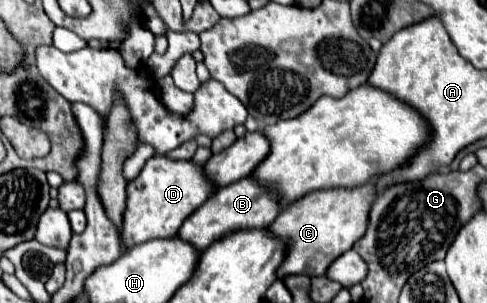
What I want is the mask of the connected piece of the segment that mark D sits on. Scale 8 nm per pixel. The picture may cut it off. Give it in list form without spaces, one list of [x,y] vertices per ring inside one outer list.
[[[156,155],[146,161],[140,175],[128,183],[128,207],[124,211],[122,239],[126,247],[134,247],[152,239],[170,239],[178,233],[184,219],[196,211],[214,191],[216,185],[208,179],[202,165],[194,161],[174,161]]]

